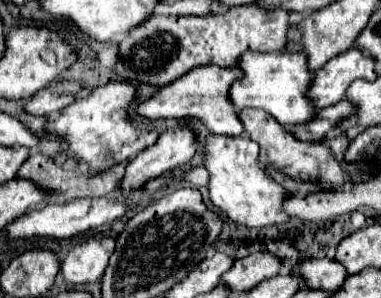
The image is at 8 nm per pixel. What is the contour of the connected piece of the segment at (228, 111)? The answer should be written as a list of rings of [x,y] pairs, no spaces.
[[[206,65],[206,67],[194,67],[186,75],[178,77],[174,83],[162,87],[152,99],[142,103],[138,107],[138,113],[148,119],[160,119],[160,117],[174,117],[174,119],[202,119],[206,127],[216,135],[228,135],[238,137],[244,133],[242,121],[234,109],[234,103],[230,101],[230,87],[236,79],[242,79],[242,71],[238,67],[218,67],[218,65]]]

